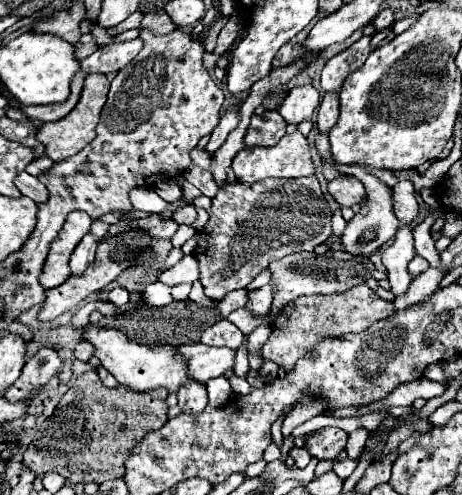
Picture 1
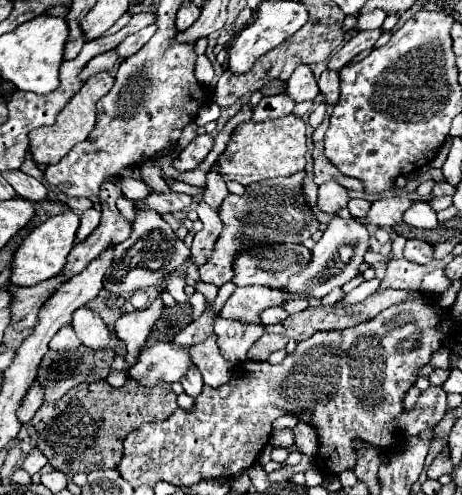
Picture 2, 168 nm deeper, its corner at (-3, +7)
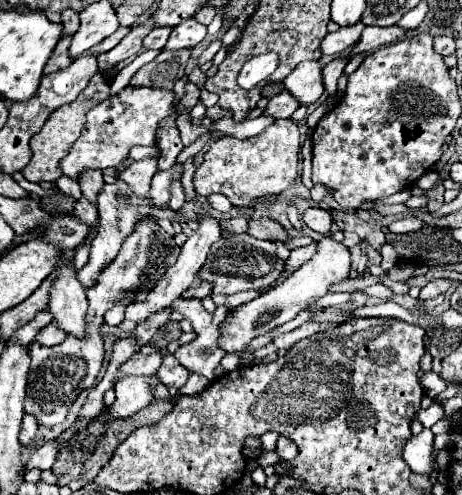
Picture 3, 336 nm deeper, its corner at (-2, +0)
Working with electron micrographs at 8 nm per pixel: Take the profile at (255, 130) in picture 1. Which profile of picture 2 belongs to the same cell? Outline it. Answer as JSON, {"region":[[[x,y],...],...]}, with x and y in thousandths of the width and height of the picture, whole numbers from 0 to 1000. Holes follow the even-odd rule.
{"region":[[[591,192],[591,196],[569,196],[561,204],[561,212],[548,220],[548,244],[565,248],[565,244],[591,244],[591,240],[608,240],[621,236],[634,224],[639,208],[626,204],[621,192]]]}

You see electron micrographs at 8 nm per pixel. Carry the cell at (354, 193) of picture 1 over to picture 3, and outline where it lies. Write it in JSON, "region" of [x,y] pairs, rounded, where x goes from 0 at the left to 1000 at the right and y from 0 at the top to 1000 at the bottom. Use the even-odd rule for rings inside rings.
{"region":[[[667,420],[654,432],[654,448],[680,469],[710,473],[719,457],[719,432],[714,424],[701,424],[701,420]]]}

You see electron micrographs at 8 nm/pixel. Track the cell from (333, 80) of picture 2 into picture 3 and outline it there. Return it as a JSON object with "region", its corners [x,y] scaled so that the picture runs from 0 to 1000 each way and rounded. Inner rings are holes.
{"region":[[[736,113],[736,117],[723,117],[714,129],[701,133],[701,178],[706,186],[719,194],[727,186],[727,170],[732,170],[732,158],[740,154],[745,145],[745,133],[758,125],[758,117],[749,113]]]}

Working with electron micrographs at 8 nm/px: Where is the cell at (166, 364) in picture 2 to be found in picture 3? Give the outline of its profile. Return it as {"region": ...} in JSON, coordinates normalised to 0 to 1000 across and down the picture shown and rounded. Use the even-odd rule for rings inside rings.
{"region":[[[277,760],[247,780],[251,812],[234,820],[225,832],[238,844],[277,844],[299,828],[316,824],[329,812],[329,780],[325,772],[346,772],[329,760]]]}

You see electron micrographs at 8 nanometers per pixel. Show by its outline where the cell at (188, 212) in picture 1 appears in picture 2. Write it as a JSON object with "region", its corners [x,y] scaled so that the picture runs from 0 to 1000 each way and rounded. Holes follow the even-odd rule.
{"region":[[[331,390],[327,398],[318,398],[318,414],[323,422],[340,422],[348,434],[357,430],[383,430],[383,426],[405,426],[418,410],[418,398],[405,390]]]}

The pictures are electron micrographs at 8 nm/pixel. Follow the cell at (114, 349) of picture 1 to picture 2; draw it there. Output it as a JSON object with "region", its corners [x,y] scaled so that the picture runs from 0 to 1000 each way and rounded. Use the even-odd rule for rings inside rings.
{"region":[[[175,620],[167,624],[167,632],[158,632],[158,665],[167,681],[180,689],[180,697],[201,709],[240,705],[245,717],[258,717],[258,721],[275,717],[271,693],[253,681],[253,673],[236,665],[227,648],[188,620]]]}

